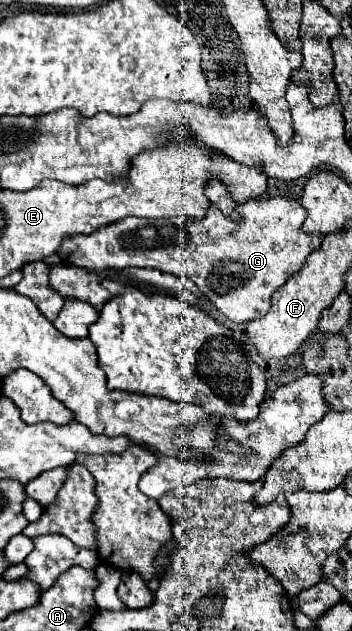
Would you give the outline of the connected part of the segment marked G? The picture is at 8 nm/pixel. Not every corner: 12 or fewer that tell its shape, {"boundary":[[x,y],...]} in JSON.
{"boundary":[[253,198],[233,222],[107,224],[63,240],[89,272],[191,278],[235,324],[321,244],[299,200]]}

